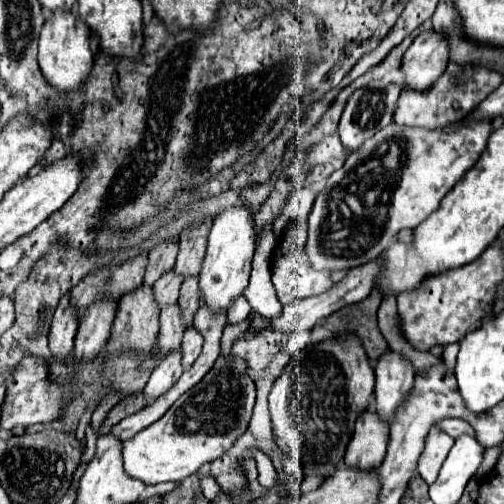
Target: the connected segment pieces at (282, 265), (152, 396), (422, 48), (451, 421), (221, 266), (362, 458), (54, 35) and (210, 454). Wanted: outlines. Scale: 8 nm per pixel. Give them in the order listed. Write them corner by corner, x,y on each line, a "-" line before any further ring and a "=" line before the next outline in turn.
298,222
294,224
286,236
282,236
278,240
278,248
274,252
272,258
272,282
276,286
278,292
278,300
282,304
290,304
290,300
298,300
306,298
306,296
314,296
326,292
330,288
330,276
326,272
316,272
310,268
308,260
306,260
306,252
304,252
304,244
306,244
306,222
=
174,350
150,374
150,380
148,380
146,388
144,388
146,406
150,406
158,398
162,398
162,394
166,394
170,390
170,386
174,386
174,382
178,382
178,378
182,376
182,372
184,370
180,366
180,350
=
422,32
402,58
400,70
404,72
402,88
428,90
446,70
448,46
436,32
=
442,418
442,420
438,420
434,426
440,428
442,432
446,432
446,434
452,436
452,438
458,438
458,436
464,434
464,432
470,432
470,434
474,436
472,426
470,426
466,420
460,420
460,418
=
246,206
228,208
214,220
212,230
208,234
208,248
202,262
202,272
198,276
200,306
208,308
212,316
218,316
220,312
228,312
232,302
244,296
244,290
250,278
252,256
254,256
252,216
246,210
=
370,408
356,422
354,436
346,448
346,466
360,470
376,470
386,456
388,446
388,426
382,424
378,414
=
56,12
52,14
40,34
40,50
38,64
44,80
54,86
58,92
78,90
90,76
94,62
94,54
90,50
90,32
82,20
78,20
76,12
=
232,354
220,356
210,372
170,406
170,410
148,428
130,438
124,448
124,470
146,484
180,482
196,474
204,464
220,458
248,430
256,402
256,386
248,376
246,360

